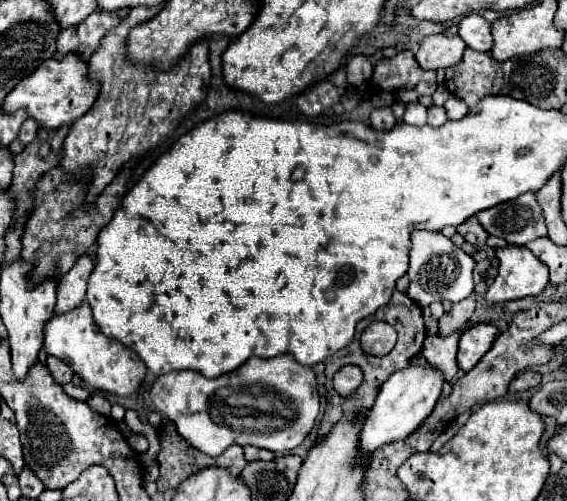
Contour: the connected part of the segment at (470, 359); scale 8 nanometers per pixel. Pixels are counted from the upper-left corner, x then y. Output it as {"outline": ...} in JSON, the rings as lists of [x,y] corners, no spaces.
{"outline":[[[478,323],[478,325],[470,327],[460,337],[458,367],[462,371],[470,371],[490,351],[496,335],[498,335],[498,327],[492,323]]]}

